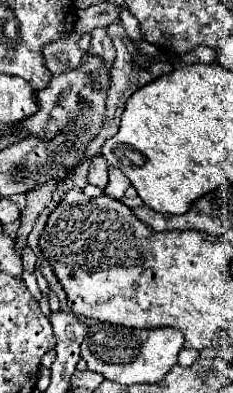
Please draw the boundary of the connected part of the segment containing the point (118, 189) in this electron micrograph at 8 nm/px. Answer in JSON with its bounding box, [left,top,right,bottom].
[104,167,130,199]

